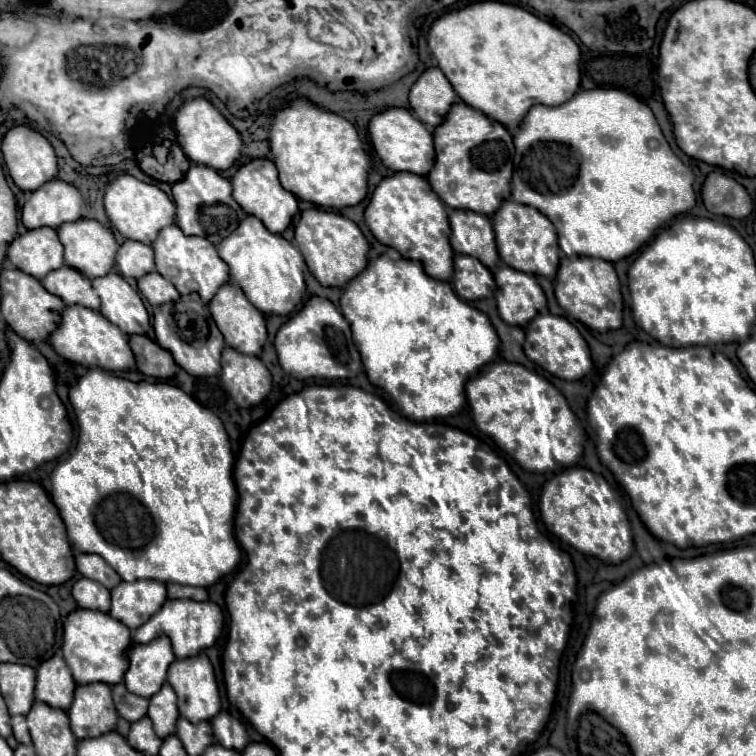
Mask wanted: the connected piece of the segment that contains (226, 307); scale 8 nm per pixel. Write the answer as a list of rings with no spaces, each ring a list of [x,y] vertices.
[[[224,283],[216,295],[212,297],[210,301],[210,313],[216,321],[216,325],[220,325],[220,331],[224,333],[224,339],[226,339],[226,345],[234,347],[236,351],[240,353],[246,353],[246,355],[258,355],[268,339],[268,333],[266,333],[266,321],[264,321],[264,315],[244,297],[244,291],[240,289],[240,285],[236,283]]]

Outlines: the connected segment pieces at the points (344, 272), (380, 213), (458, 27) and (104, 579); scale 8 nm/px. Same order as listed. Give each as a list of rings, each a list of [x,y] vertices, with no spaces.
[[[306,209],[302,213],[300,223],[296,225],[296,237],[294,237],[296,247],[304,255],[304,261],[310,269],[310,273],[324,285],[324,287],[338,287],[342,289],[360,269],[366,265],[366,255],[368,255],[368,241],[358,229],[354,221],[348,217],[334,213],[334,211],[324,211],[324,209]]]
[[[394,173],[390,177],[384,177],[374,189],[364,217],[372,235],[380,243],[394,247],[404,259],[422,261],[430,277],[440,281],[452,279],[454,251],[448,245],[448,213],[444,203],[440,201],[440,197],[436,197],[436,193],[432,193],[432,187],[424,177],[414,173]]]
[[[476,1],[436,19],[428,47],[458,97],[490,119],[514,127],[532,105],[562,105],[580,87],[580,47],[558,27],[498,1]]]
[[[80,553],[76,555],[76,567],[84,577],[102,583],[106,589],[114,589],[120,583],[118,573],[100,555]]]

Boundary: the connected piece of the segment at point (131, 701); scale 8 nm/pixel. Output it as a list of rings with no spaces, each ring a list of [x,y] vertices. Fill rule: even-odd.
[[[118,683],[112,687],[112,695],[114,695],[114,705],[120,717],[124,717],[126,721],[138,721],[140,717],[146,715],[148,711],[148,701],[144,701],[144,697],[136,697],[134,693],[128,693],[124,689],[124,683]]]

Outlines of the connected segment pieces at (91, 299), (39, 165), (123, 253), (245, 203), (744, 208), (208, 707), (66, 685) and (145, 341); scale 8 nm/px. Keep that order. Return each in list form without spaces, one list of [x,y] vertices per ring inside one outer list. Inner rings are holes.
[[[68,265],[48,273],[42,279],[42,285],[50,293],[58,295],[64,301],[64,305],[84,305],[90,309],[100,307],[100,297],[92,289],[90,279]]]
[[[16,125],[4,135],[2,155],[4,155],[10,177],[14,179],[16,187],[20,187],[22,191],[34,191],[34,189],[38,189],[40,185],[44,185],[46,181],[50,181],[58,175],[56,153],[54,153],[50,141],[28,125]]]
[[[126,239],[118,249],[116,265],[124,277],[140,279],[142,275],[154,271],[154,251],[146,243]]]
[[[252,159],[244,163],[232,177],[232,187],[234,187],[234,199],[238,201],[238,205],[246,213],[258,217],[266,225],[266,229],[272,233],[282,233],[298,211],[298,199],[286,189],[282,189],[278,181],[276,165],[270,159]]]
[[[712,171],[702,185],[704,207],[714,215],[726,215],[734,219],[744,219],[752,213],[754,203],[748,191],[732,177]]]
[[[198,653],[196,657],[186,657],[186,659],[176,659],[168,667],[168,683],[172,685],[176,697],[178,697],[178,711],[182,717],[188,717],[188,721],[198,723],[198,721],[212,721],[212,717],[220,711],[220,697],[218,697],[218,687],[214,679],[212,665],[206,657],[206,653]]]
[[[54,655],[48,661],[44,661],[44,665],[38,665],[36,669],[36,699],[38,701],[66,711],[68,705],[72,703],[74,687],[76,687],[76,681],[66,661],[60,655]]]
[[[130,335],[130,349],[136,357],[138,369],[144,375],[158,377],[158,379],[168,379],[174,377],[176,373],[176,361],[172,361],[172,355],[166,349],[160,349],[156,341],[152,341],[146,335]]]

